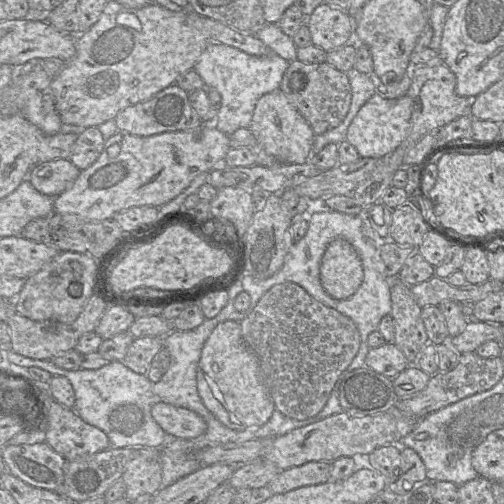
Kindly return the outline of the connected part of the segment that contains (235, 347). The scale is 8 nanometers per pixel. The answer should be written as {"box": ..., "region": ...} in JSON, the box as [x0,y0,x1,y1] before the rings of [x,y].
{"box":[197,322,275,430],"region":[[[240,322],[219,323],[206,340],[197,368],[197,391],[208,411],[231,430],[262,426],[270,419],[275,405],[258,358],[243,340]]]}

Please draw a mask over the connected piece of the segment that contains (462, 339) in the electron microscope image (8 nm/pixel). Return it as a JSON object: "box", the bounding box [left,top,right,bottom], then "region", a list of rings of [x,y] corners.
{"box":[448,319,501,354],"region":[[[469,319],[463,332],[450,338],[448,344],[459,354],[475,352],[484,342],[501,342],[501,325]]]}

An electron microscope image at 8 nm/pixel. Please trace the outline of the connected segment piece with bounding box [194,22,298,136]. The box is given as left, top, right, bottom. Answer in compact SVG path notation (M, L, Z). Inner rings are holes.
M266 22L256 36L270 48L270 54L259 57L226 44L210 42L194 66L206 88L214 88L221 95L221 107L213 125L227 136L239 128L250 127L257 101L264 94L280 88L290 62L297 60L298 48L277 24Z

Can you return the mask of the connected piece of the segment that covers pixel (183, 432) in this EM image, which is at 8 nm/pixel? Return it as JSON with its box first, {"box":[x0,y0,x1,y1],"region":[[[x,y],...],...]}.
{"box":[151,403,207,438],"region":[[[168,403],[154,404],[151,415],[168,438],[197,438],[207,429],[205,420],[199,414]]]}

